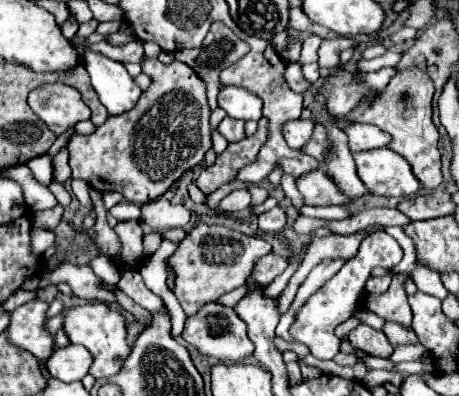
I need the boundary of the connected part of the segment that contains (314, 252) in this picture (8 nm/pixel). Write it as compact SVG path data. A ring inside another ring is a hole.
M368 229L366 231L357 232L350 235L330 235L323 238L315 238L303 258L301 268L293 274L293 278L289 280L287 288L283 290L283 294L279 296L279 312L285 312L285 308L289 308L289 304L293 302L293 296L299 288L299 284L307 278L307 274L311 272L313 266L317 266L323 260L350 260L354 258L359 250L359 244L363 239L376 230Z

